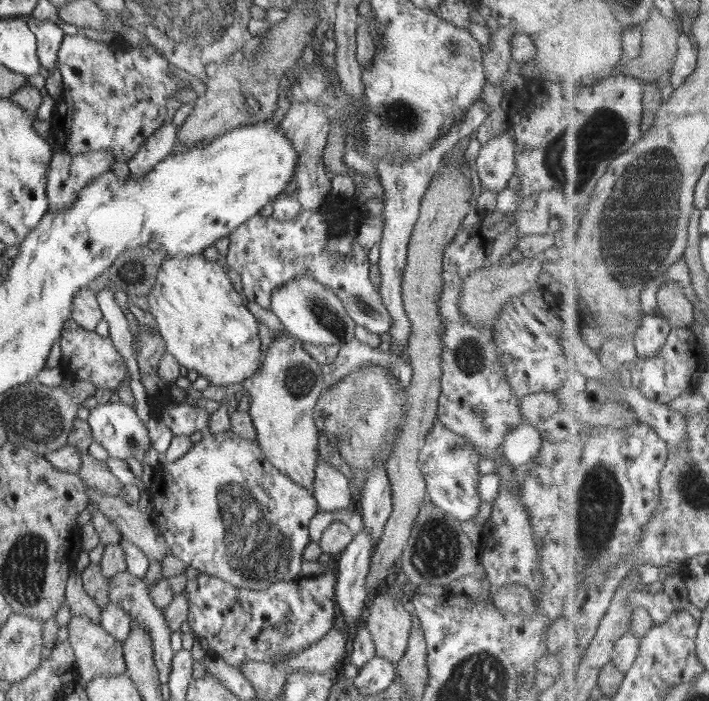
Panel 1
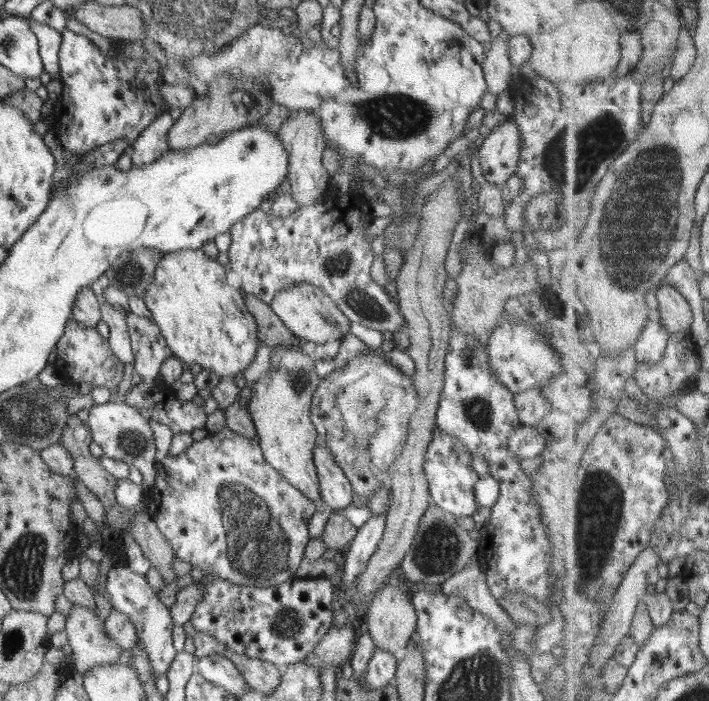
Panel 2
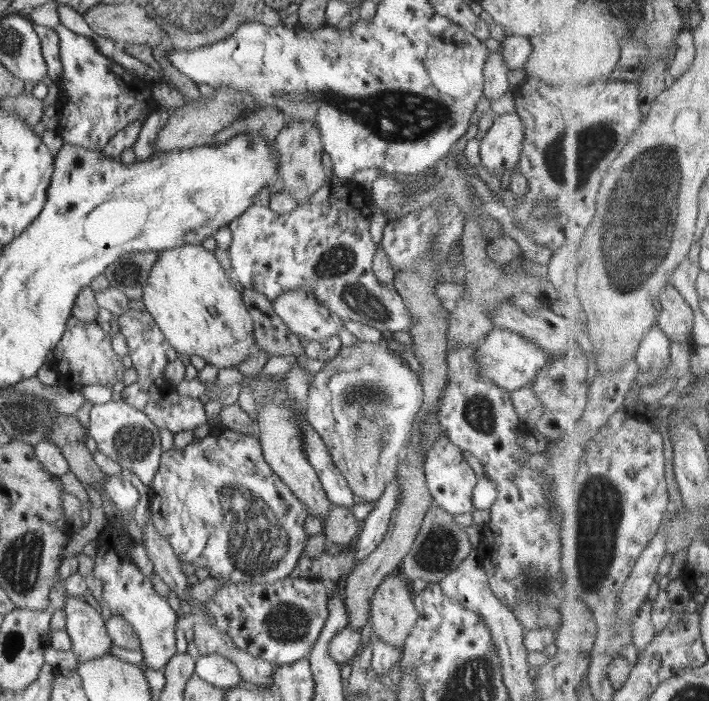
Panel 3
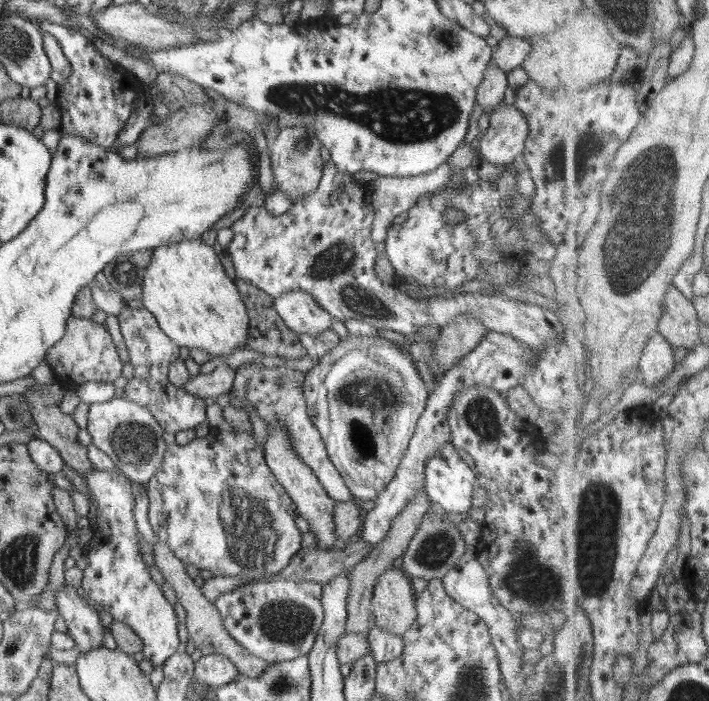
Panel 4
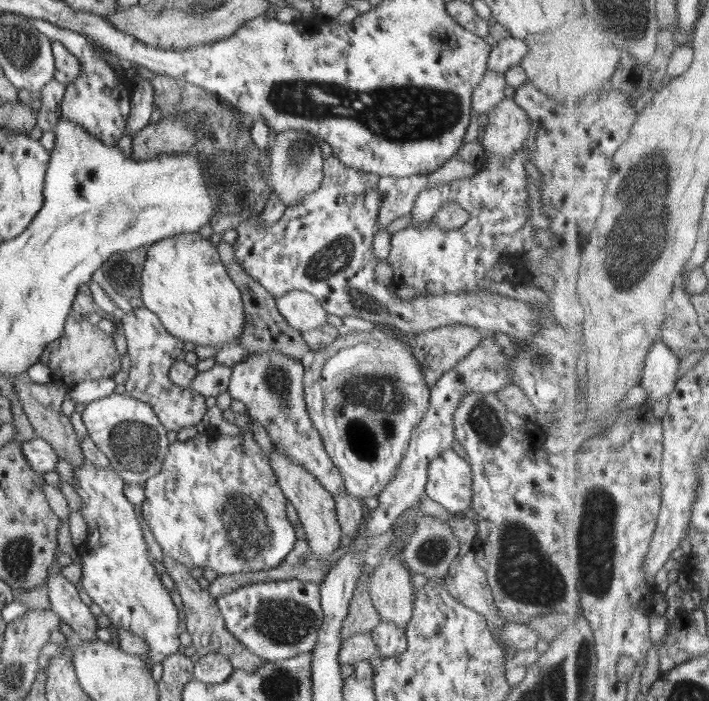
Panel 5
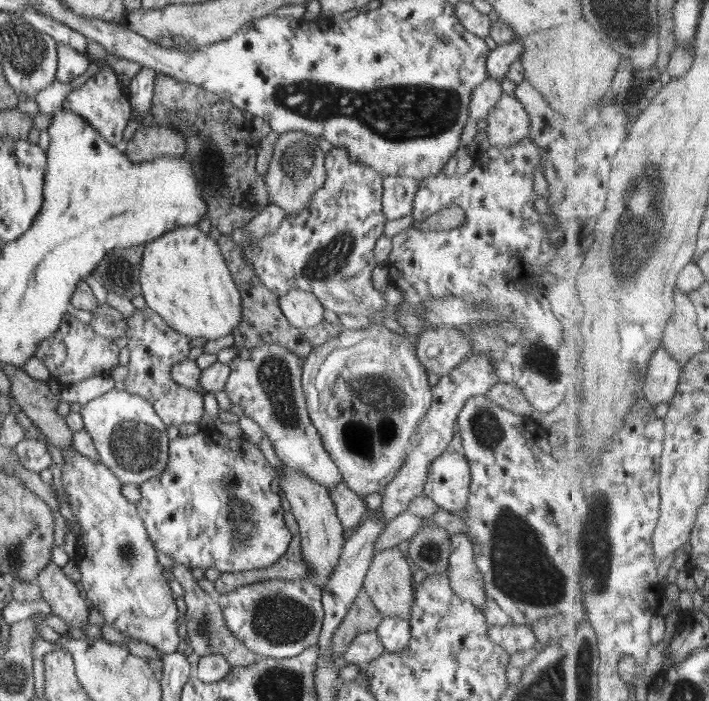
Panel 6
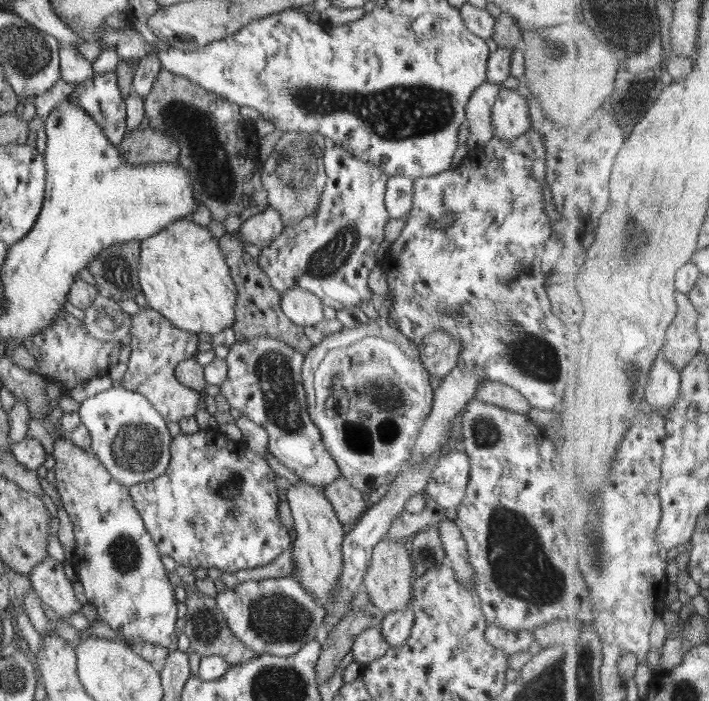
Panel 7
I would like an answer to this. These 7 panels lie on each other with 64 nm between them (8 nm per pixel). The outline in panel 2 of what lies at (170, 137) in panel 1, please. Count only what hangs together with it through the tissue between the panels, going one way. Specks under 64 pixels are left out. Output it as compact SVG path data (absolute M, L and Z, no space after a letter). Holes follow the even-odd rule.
M164 111L138 135L130 152L132 165L140 166L154 162L158 157L170 151L167 144L167 132L173 125L173 121L170 113Z

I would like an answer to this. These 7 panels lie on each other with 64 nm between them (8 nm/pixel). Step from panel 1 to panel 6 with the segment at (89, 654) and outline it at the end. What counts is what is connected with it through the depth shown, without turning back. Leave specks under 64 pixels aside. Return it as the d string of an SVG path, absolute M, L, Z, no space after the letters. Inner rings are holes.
M50 561L38 573L36 583L50 612L83 632L82 625L88 622L89 602L80 596L75 582L64 574L62 567Z

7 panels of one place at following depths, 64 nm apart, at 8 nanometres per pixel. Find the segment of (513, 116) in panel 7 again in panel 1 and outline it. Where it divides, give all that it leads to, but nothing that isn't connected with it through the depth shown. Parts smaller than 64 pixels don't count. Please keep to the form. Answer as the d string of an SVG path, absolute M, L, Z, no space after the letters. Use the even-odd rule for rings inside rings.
M510 126L484 146L477 146L474 155L484 191L500 193L506 189L516 170L515 142Z

